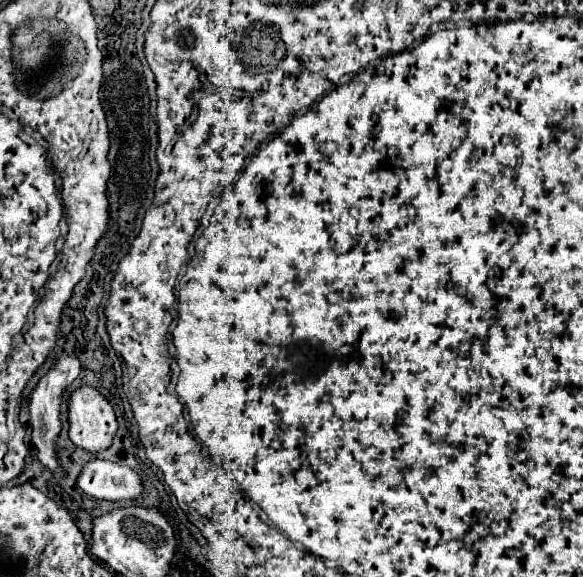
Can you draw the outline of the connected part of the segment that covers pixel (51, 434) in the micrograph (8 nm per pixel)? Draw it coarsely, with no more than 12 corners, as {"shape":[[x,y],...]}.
{"shape":[[60,353],[30,395],[32,443],[38,459],[62,475],[54,459],[60,399],[80,361]]}

